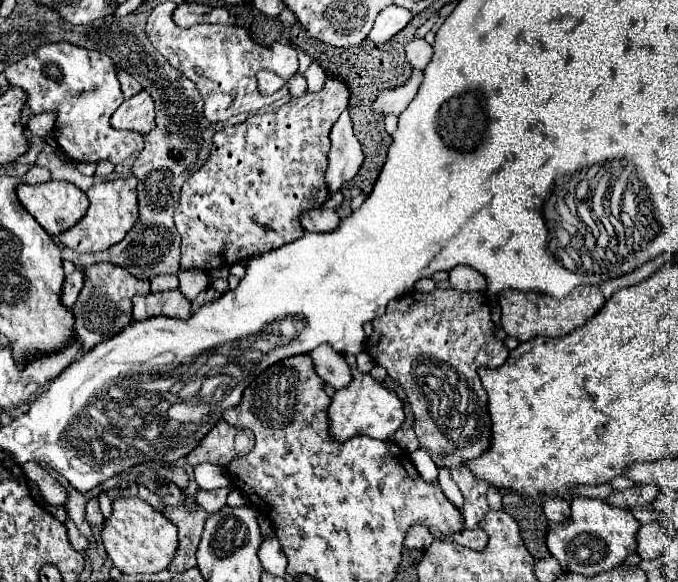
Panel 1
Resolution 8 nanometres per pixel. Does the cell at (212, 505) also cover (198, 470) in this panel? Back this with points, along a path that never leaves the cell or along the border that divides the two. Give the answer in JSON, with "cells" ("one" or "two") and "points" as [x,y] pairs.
{"cells":"two","points":[[200,489],[210,491],[213,489],[218,489],[227,486],[228,484],[232,484]]}

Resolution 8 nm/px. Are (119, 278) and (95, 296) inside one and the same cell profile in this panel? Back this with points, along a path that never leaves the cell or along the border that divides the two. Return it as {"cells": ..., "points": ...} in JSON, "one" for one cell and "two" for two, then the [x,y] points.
{"cells":"one","points":[[110,285]]}

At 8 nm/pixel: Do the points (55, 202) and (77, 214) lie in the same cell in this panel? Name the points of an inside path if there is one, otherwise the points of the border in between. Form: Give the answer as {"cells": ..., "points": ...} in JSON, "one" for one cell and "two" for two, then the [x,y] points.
{"cells":"one","points":[[55,208]]}

